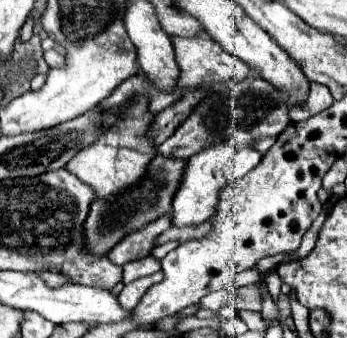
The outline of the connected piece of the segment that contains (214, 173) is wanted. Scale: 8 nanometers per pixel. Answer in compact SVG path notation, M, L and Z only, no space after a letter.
M220 142L220 144L214 144L212 148L196 154L188 160L188 174L184 174L184 182L182 182L182 186L176 192L176 198L172 202L172 208L174 208L172 226L176 226L176 228L198 226L214 216L216 204L220 200L220 192L226 186L226 180L222 176L222 166L228 160L232 160L234 154L236 154L236 150L234 150L232 142Z

